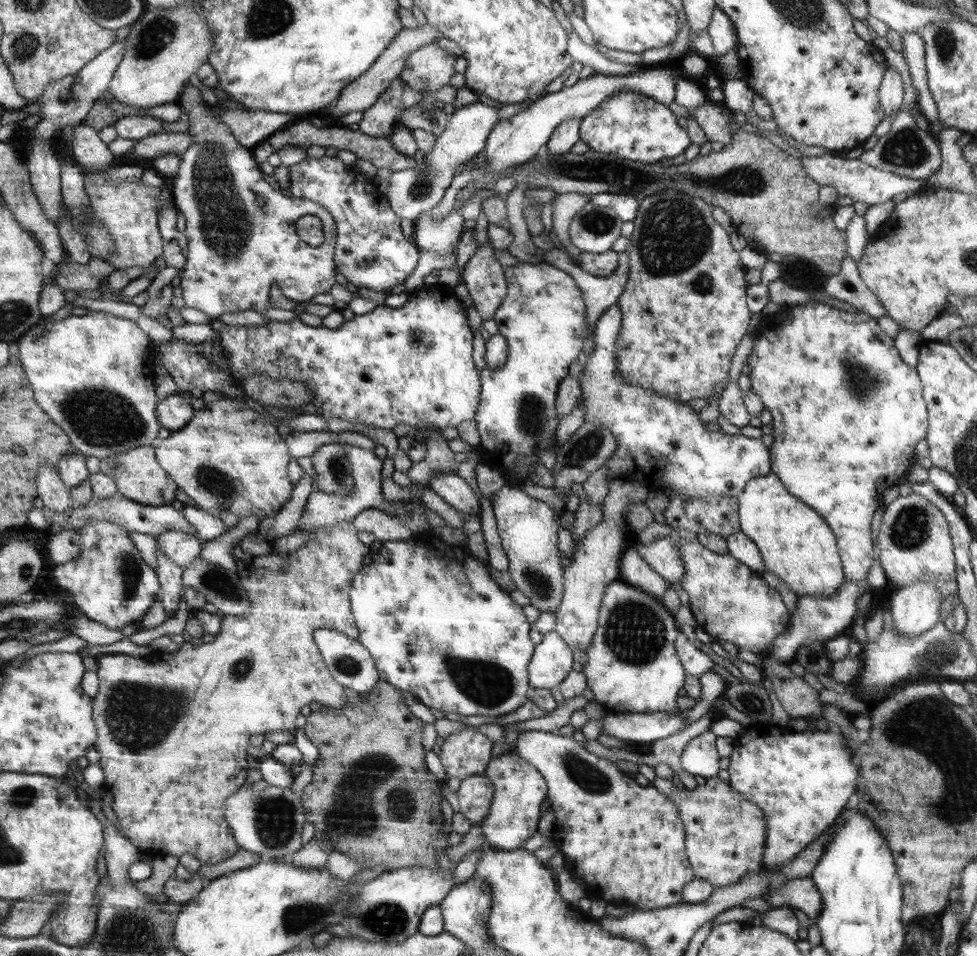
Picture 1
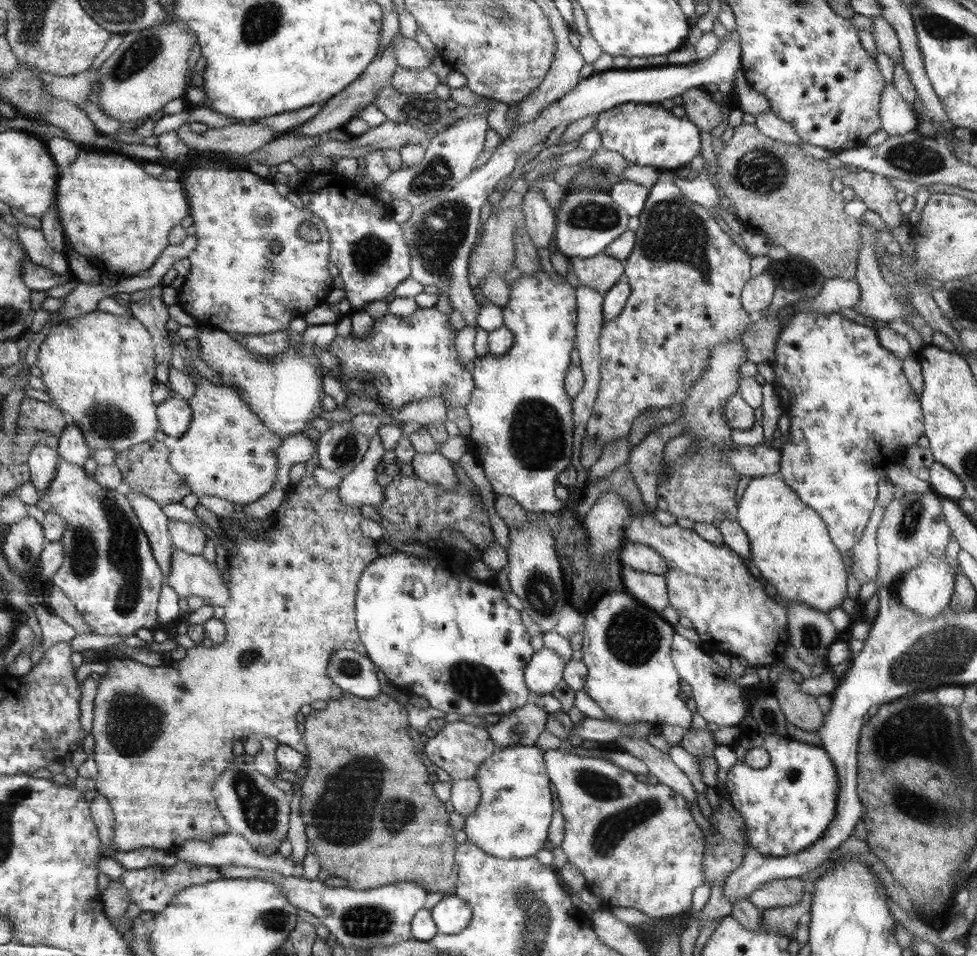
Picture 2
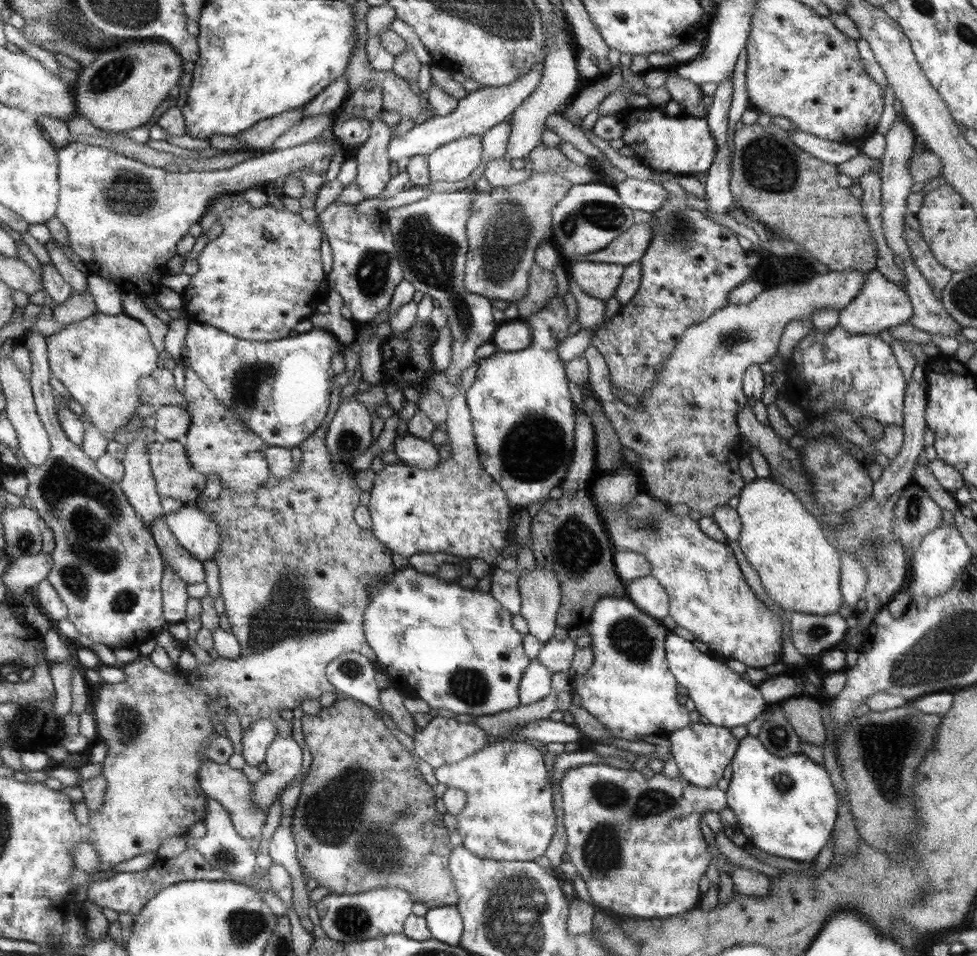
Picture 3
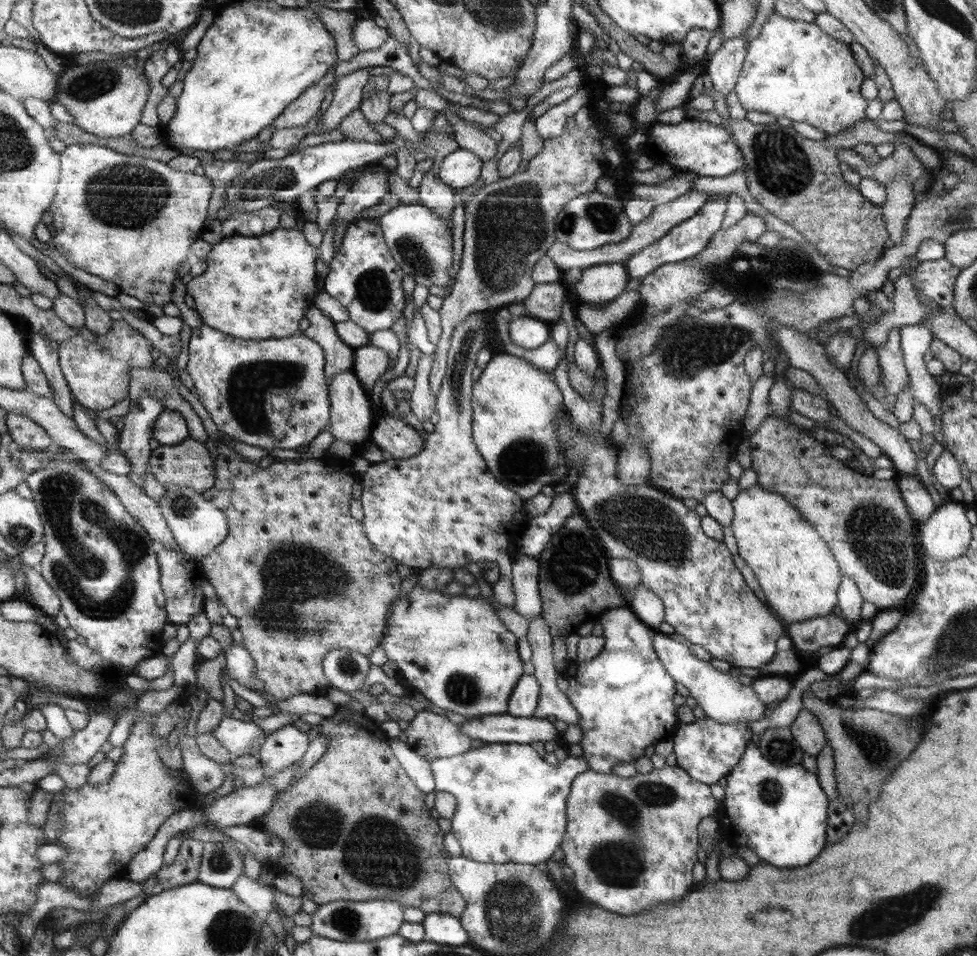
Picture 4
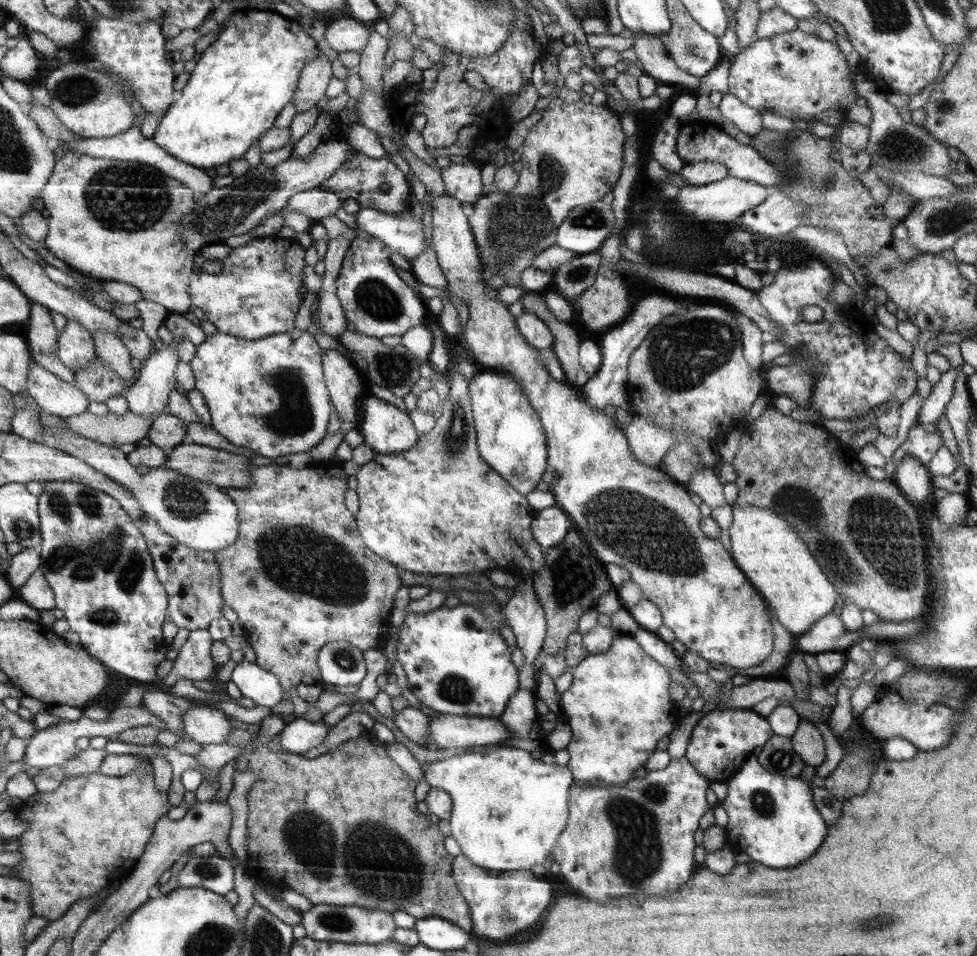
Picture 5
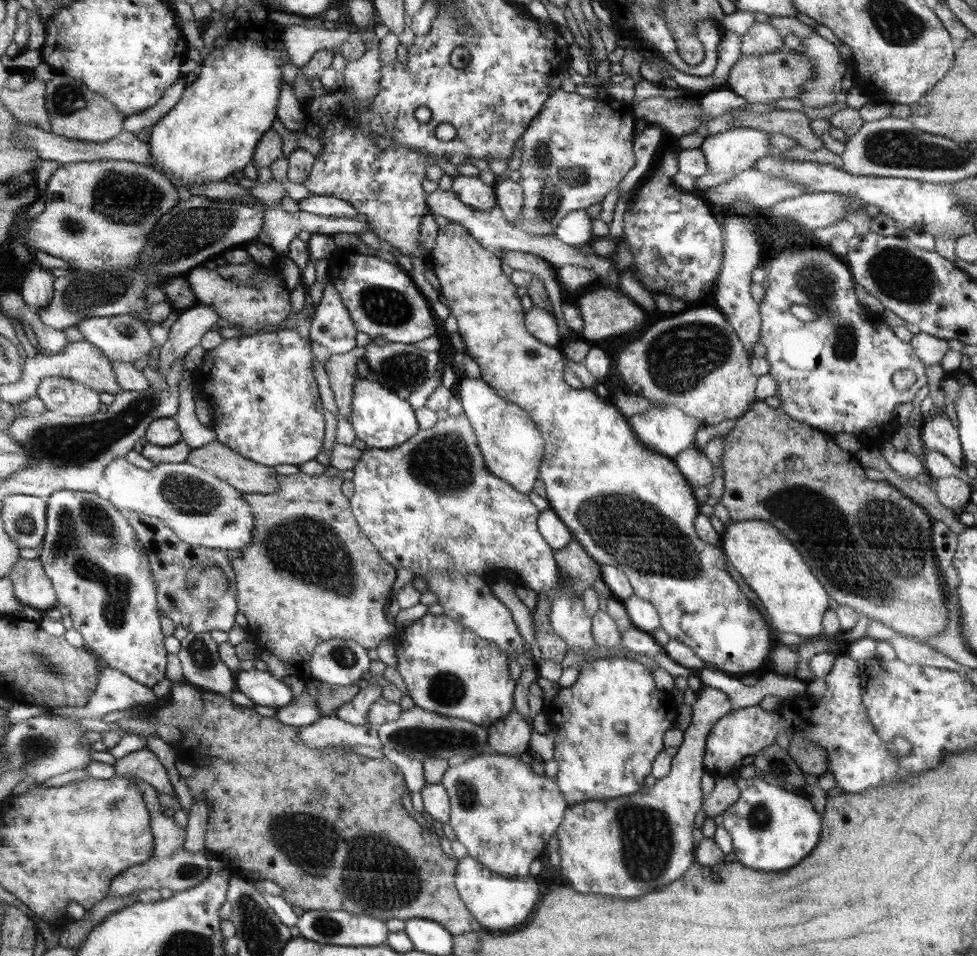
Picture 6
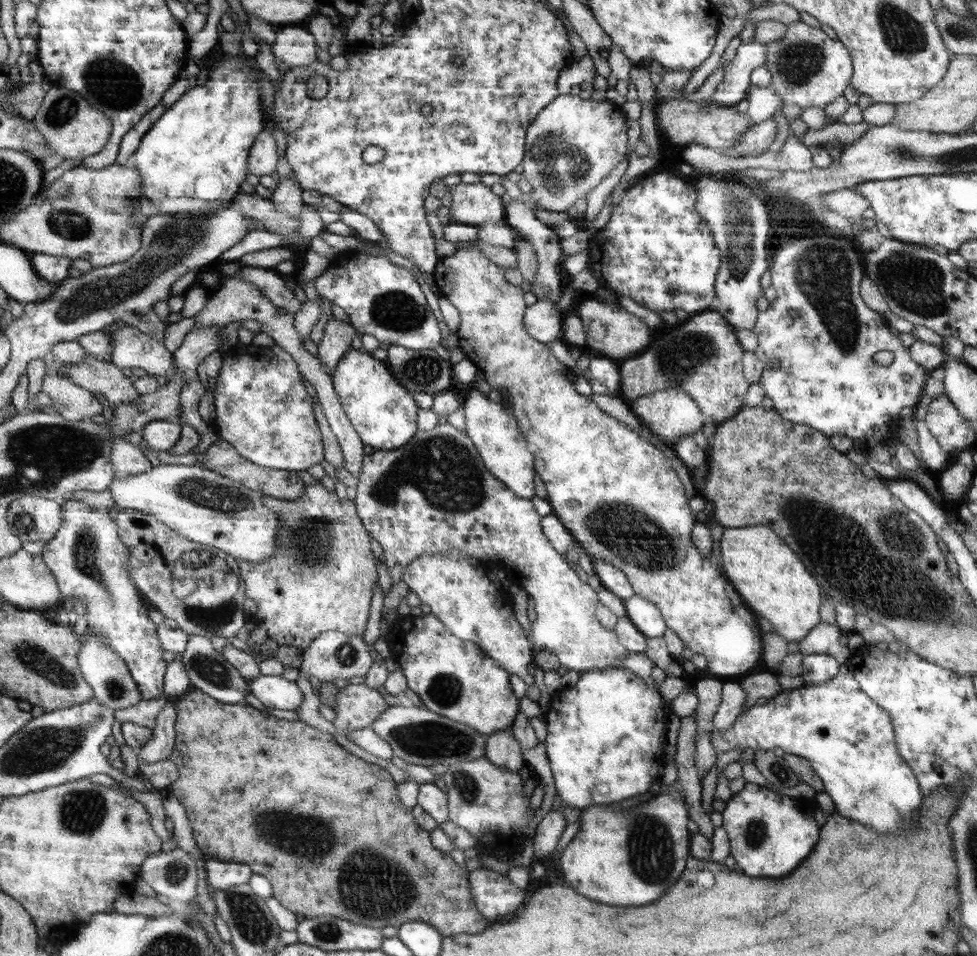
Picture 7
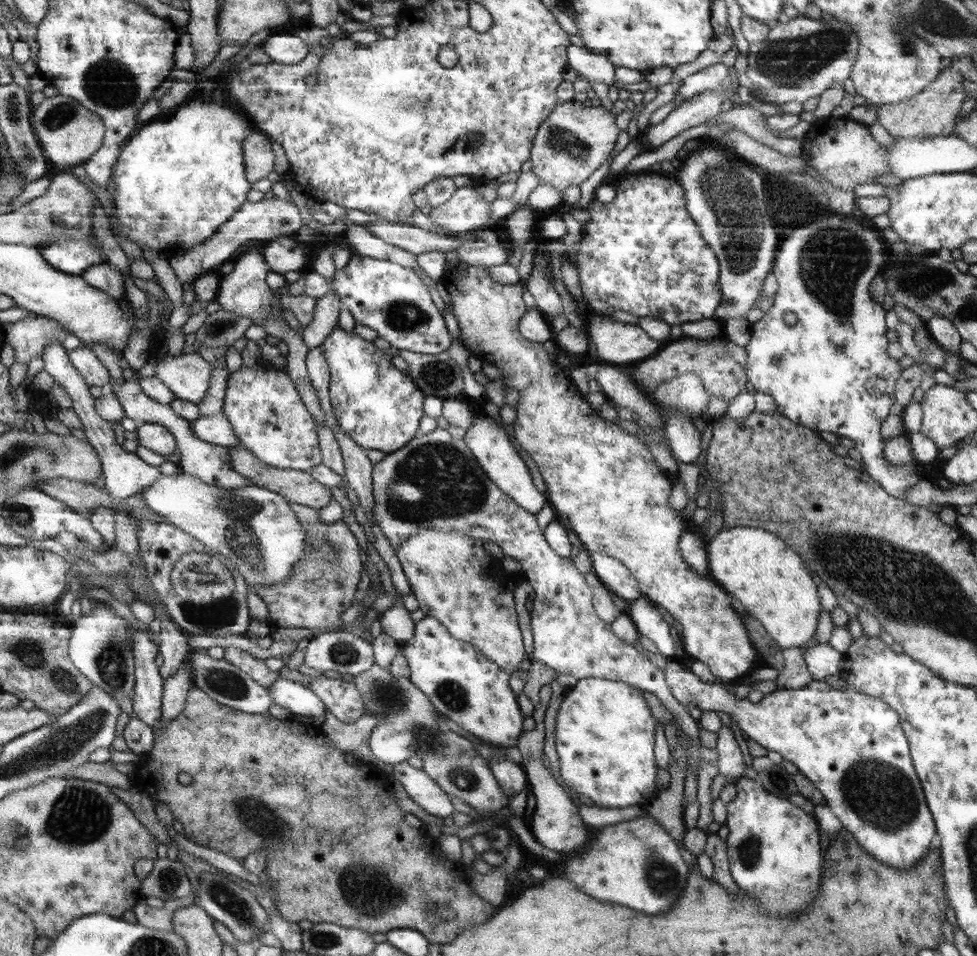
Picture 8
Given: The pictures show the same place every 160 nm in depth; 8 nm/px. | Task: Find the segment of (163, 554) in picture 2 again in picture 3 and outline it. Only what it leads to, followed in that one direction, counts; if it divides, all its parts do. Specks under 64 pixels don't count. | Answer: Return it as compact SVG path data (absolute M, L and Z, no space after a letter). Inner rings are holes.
M138 433L130 435L122 465L125 469L119 488L126 494L127 500L134 506L135 512L150 526L156 517L164 517L160 505L155 479L146 453L144 437Z

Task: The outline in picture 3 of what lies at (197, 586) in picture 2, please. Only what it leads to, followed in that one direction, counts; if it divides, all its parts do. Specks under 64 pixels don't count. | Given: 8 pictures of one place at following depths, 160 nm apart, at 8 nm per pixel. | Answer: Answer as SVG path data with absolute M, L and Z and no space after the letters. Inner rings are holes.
M156 517L149 528L162 551L165 568L172 568L179 573L186 585L196 585L206 581L203 562L194 558L183 546L180 546L162 517Z

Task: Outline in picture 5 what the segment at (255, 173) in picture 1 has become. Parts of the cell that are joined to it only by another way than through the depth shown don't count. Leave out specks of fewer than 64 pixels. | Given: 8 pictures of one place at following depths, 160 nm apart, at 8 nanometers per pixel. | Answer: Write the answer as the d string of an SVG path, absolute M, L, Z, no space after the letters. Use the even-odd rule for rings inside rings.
M270 236L253 238L245 246L238 246L232 254L220 260L222 270L215 275L198 273L191 278L191 300L203 310L207 320L213 322L218 332L230 336L244 337L246 340L256 340L265 336L279 335L296 329L294 318L300 308L302 280L304 280L304 248L292 239Z

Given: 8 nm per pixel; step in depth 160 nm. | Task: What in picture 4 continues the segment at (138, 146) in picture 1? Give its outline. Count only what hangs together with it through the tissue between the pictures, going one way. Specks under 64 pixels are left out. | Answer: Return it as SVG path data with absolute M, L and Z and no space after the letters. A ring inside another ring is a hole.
M317 82L314 86L309 86L298 99L288 105L288 108L276 120L272 121L272 126L278 130L308 124L321 108L324 90L325 87L320 85L320 82Z

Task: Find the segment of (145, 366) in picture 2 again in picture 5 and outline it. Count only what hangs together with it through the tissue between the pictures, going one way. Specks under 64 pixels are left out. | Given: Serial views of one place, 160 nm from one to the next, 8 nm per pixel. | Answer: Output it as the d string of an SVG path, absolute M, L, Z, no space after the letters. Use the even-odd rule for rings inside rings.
M102 358L88 363L74 373L75 385L88 397L89 402L106 402L116 394L124 394L125 382L115 369Z

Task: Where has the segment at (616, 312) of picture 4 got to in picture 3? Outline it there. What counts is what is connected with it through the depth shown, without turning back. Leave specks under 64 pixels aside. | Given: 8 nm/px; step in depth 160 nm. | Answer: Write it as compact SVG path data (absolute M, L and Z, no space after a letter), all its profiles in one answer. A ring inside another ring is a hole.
M829 270L826 274L815 275L808 282L768 288L748 304L729 304L706 320L693 324L687 328L670 358L663 363L663 370L659 371L655 383L640 398L644 407L627 405L612 393L606 359L595 346L589 344L583 354L589 366L587 384L591 393L601 401L602 410L617 432L621 447L630 448L638 454L644 492L670 506L686 504L690 511L699 512L702 517L714 516L722 504L740 494L745 483L740 476L736 456L741 433L738 432L737 414L750 404L742 385L747 368L775 358L782 330L791 320L811 320L811 314L818 309L838 309L840 312L854 300L866 275L866 272L857 270ZM569 272L567 279L569 289L563 296L563 301L566 304L570 320L573 321L578 315L582 329L602 326L607 318L614 314L616 306L612 302L598 300L586 294Z

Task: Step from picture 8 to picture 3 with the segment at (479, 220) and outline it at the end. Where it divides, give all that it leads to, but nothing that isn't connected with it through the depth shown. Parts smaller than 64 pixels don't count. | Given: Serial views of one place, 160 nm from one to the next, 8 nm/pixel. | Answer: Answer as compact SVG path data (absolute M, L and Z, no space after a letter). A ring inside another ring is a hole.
M470 135L437 148L427 157L432 182L456 182L468 178L480 164L482 143L480 135Z

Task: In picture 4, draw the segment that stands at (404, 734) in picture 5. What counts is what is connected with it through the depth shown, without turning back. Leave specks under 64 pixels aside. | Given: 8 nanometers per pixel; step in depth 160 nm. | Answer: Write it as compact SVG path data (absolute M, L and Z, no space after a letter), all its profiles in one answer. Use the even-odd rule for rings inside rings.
M429 710L416 713L404 731L406 742L424 760L449 759L470 751L472 737L463 734L460 725Z

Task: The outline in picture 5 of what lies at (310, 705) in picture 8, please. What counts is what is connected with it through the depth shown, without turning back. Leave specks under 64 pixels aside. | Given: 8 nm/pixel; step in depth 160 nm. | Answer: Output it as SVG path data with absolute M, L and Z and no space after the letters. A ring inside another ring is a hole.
M247 659L236 663L230 680L238 686L243 696L251 698L257 705L268 706L270 709L284 696L278 677Z

